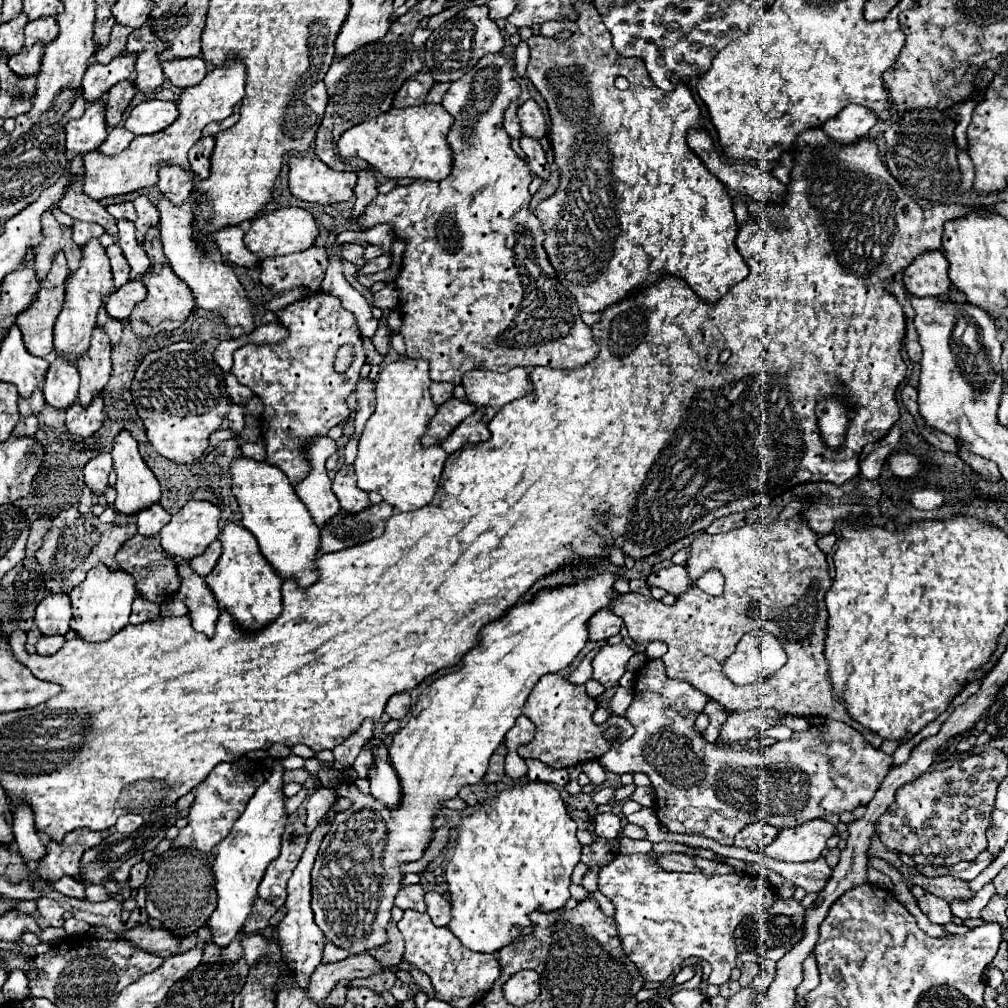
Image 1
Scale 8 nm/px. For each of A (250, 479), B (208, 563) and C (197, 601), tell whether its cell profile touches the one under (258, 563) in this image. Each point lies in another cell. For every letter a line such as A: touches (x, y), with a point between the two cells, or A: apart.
A: touches (260, 551)
B: touches (218, 558)
C: touches (212, 593)

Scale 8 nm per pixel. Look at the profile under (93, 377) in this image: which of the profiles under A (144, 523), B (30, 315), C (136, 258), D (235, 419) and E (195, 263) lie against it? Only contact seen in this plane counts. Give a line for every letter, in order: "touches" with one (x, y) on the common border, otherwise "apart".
A: apart
B: apart
C: apart
D: apart
E: apart

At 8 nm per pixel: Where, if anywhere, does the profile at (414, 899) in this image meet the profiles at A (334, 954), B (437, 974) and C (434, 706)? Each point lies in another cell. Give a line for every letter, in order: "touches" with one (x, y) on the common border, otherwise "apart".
A: apart
B: touches (415, 910)
C: touches (396, 894)

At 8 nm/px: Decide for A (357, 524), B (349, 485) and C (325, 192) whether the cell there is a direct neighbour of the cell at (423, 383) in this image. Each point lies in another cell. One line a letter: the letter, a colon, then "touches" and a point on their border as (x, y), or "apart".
A: touches (391, 505)
B: touches (356, 481)
C: apart

